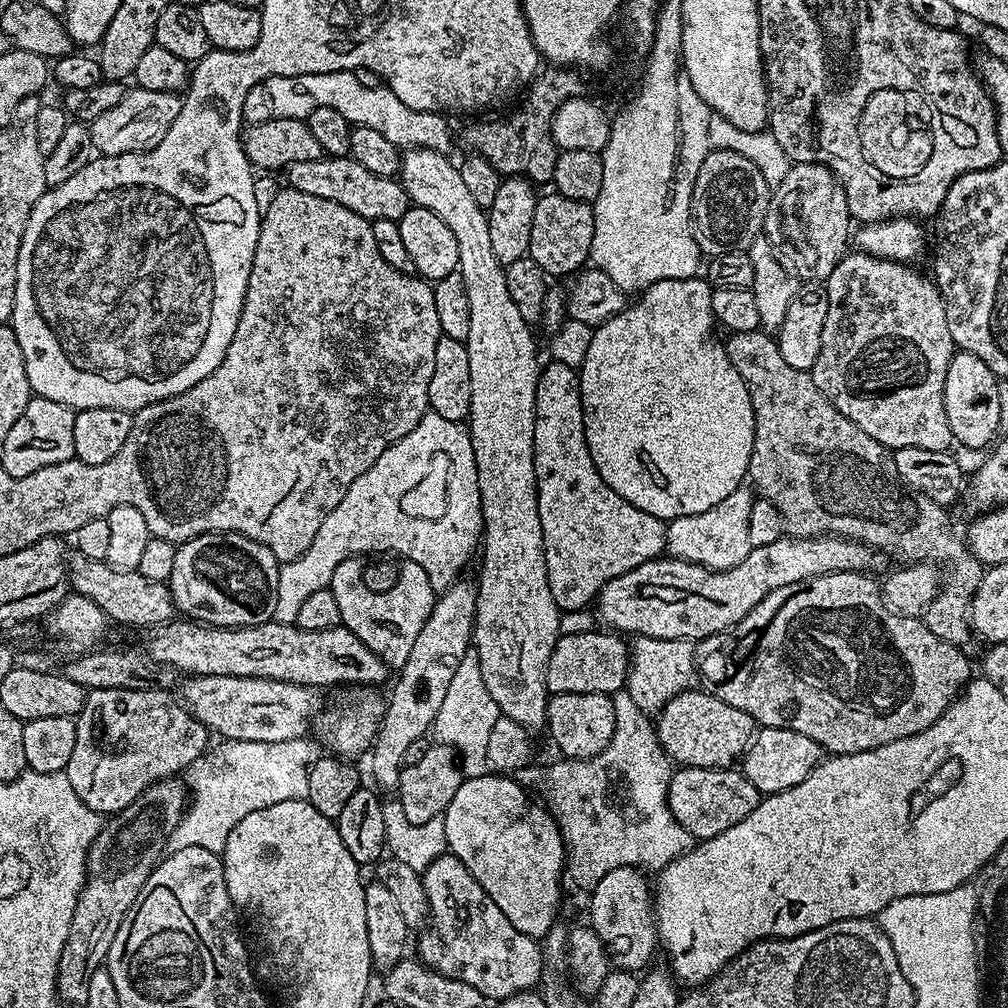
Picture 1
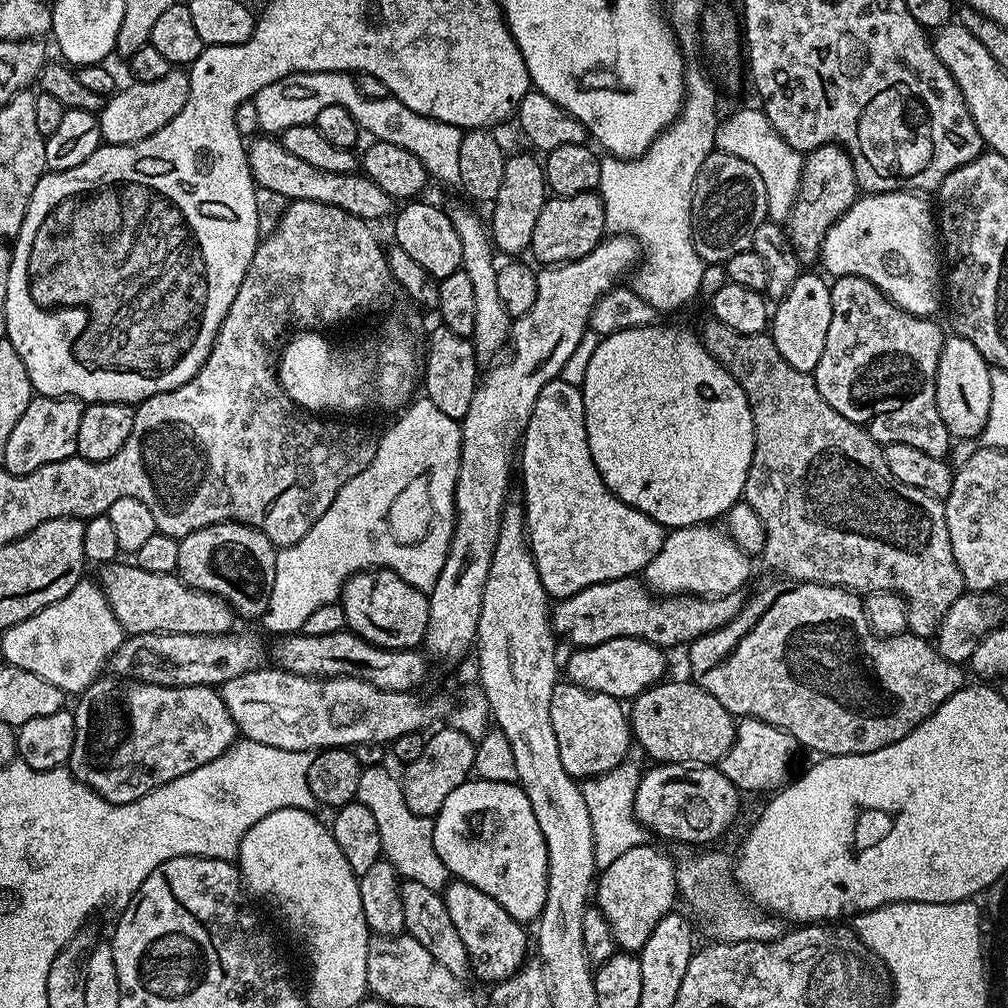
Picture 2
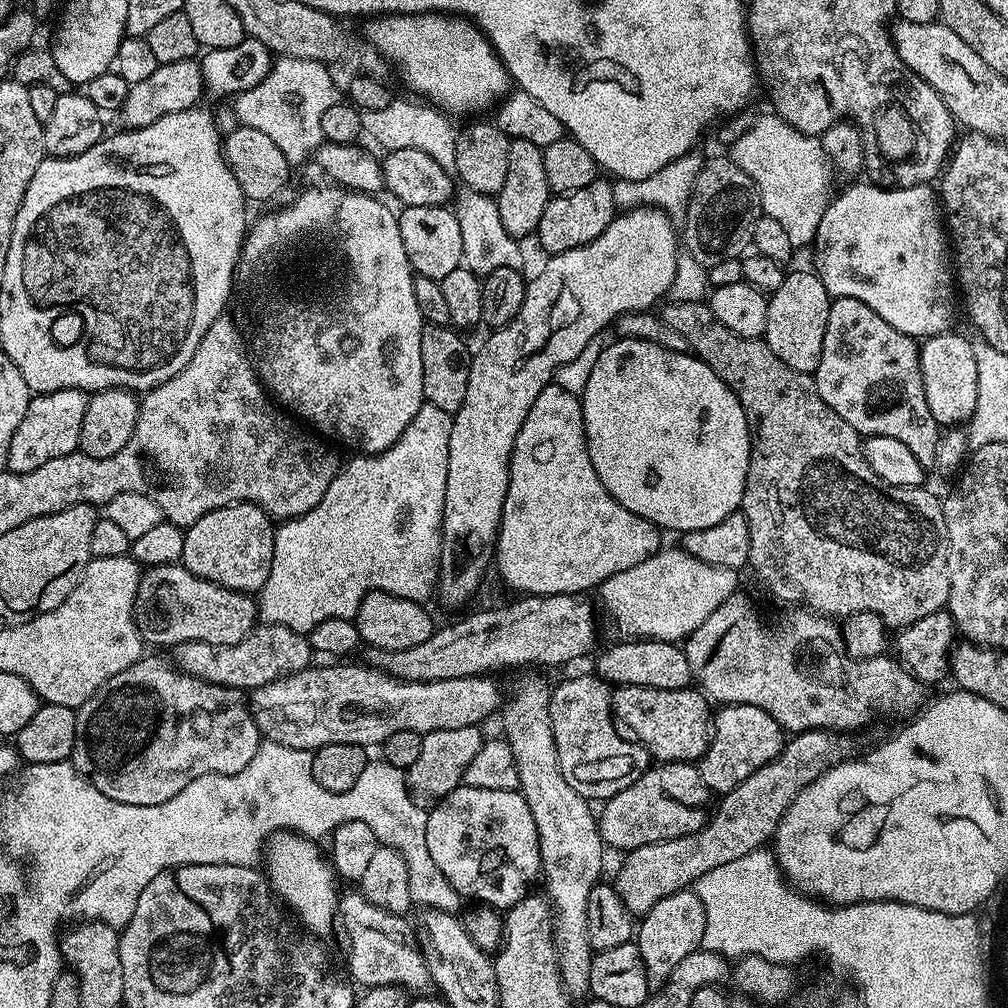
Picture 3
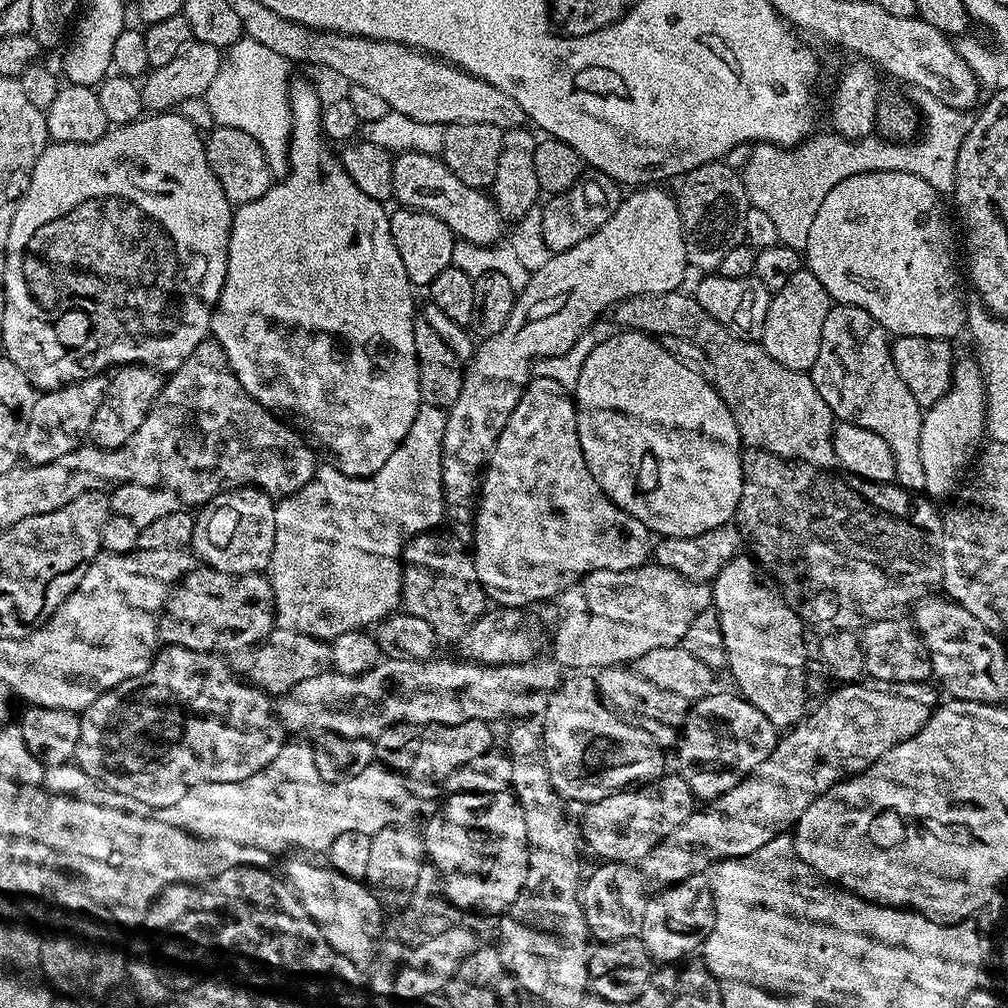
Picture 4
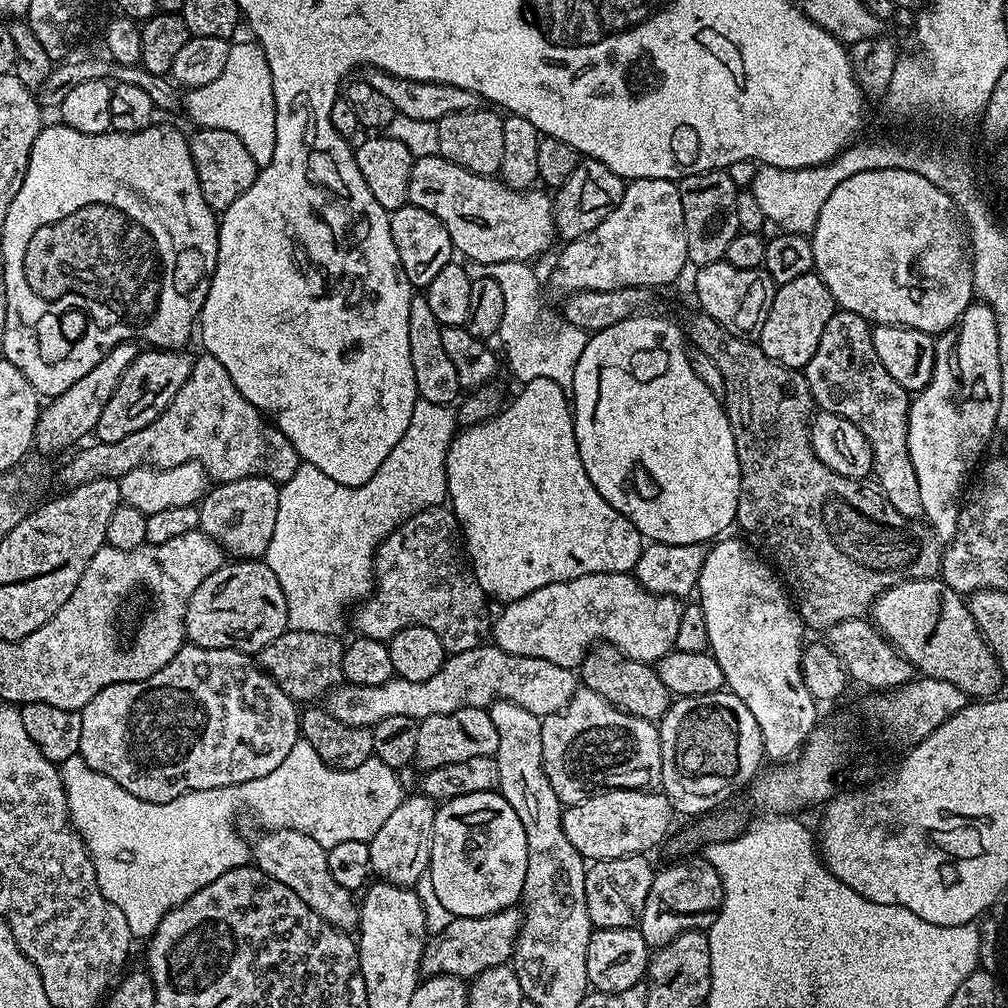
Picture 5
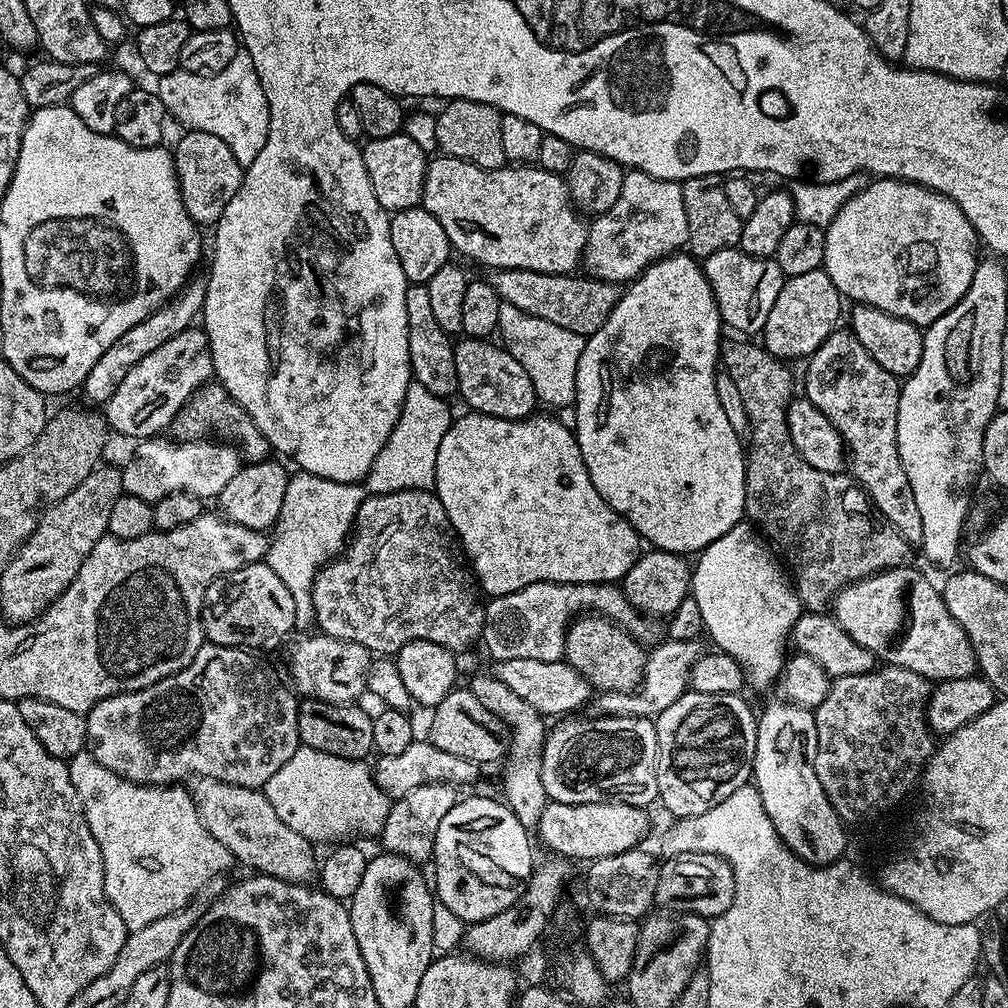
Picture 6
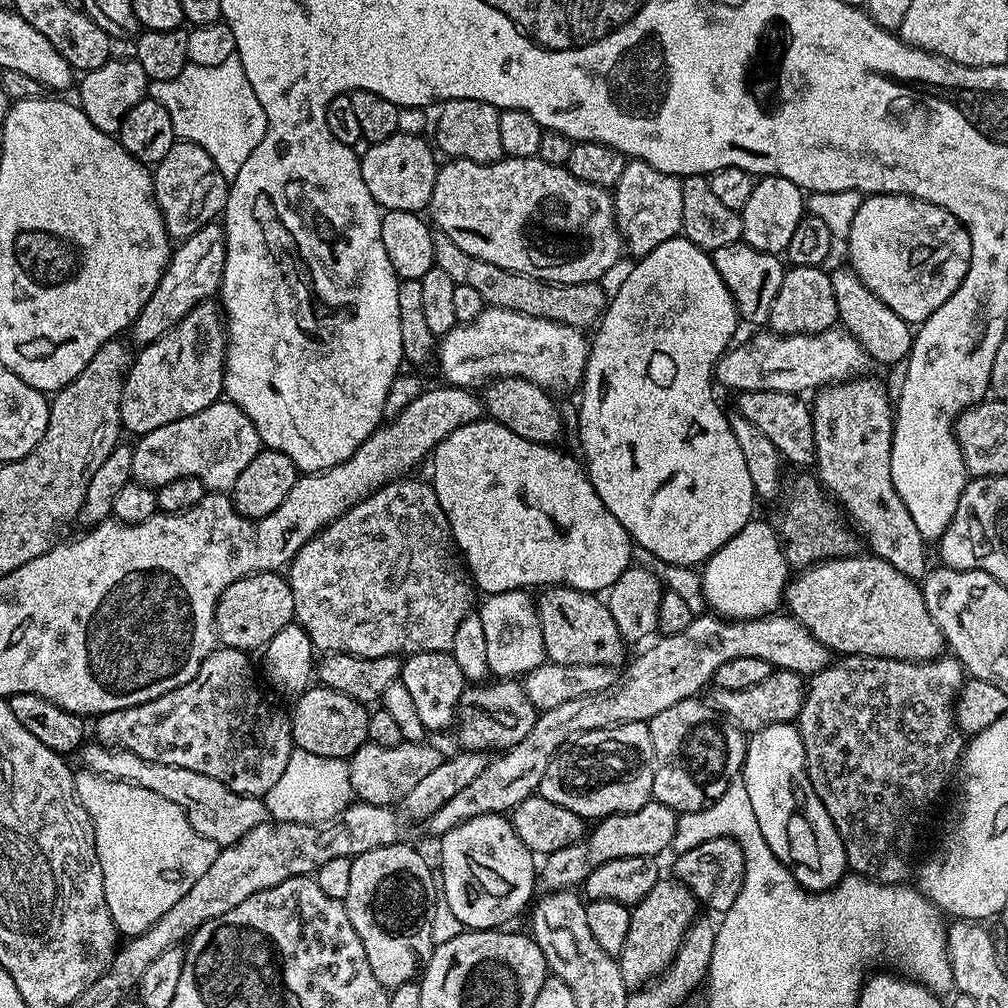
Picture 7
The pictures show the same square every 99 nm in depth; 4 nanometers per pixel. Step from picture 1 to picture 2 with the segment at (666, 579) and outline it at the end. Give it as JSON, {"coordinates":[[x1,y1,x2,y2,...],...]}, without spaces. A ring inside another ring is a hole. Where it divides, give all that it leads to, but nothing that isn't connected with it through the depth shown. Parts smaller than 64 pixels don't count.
{"coordinates":[[627,576,586,586,586,590,578,590,578,594,556,600,550,608,552,630,557,637,564,639,565,636,576,648,598,646,610,642,610,638,629,636,671,650,675,644,691,645,699,636,729,624,746,603,742,597,740,592,735,592,715,598,695,594,661,595,657,598,643,579]]}

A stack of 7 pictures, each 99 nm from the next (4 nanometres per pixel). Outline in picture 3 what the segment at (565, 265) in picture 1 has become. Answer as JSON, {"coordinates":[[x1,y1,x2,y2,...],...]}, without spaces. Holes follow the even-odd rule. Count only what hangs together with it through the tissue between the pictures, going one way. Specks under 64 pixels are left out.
{"coordinates":[[598,178,594,182,590,182,590,186,582,186,582,190,553,195,549,199,546,210,542,210,542,218,534,233,535,239,540,239,541,246,545,248,545,253,555,254,574,250,594,242,594,238,598,238,598,234,602,234,602,230,606,230,606,226,610,226,610,222,618,215,618,205,614,198,612,186,613,181,611,179]]}

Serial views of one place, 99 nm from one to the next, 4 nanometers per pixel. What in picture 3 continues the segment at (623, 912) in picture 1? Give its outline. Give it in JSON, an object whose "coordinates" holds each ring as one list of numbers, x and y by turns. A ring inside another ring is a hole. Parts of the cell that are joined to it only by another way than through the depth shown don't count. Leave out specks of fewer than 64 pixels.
{"coordinates":[[826,728,795,733,776,759,754,770,750,778,738,782,734,790,719,797,720,805,716,812,714,808,704,827,682,838,670,838,631,849,614,879,618,898,622,898,633,917,643,917,655,904,662,902,662,898,695,885,697,878,706,874,706,870,726,866,726,862,734,862,734,858,742,858,765,847,775,837,776,828,799,792,810,786,810,782,818,779,827,768,833,768,853,755,852,739,851,735,830,732]]}

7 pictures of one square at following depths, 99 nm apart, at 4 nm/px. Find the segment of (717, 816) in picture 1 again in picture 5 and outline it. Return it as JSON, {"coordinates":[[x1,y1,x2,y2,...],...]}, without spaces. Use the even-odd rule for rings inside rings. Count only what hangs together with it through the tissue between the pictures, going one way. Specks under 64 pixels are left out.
{"coordinates":[[609,788,589,794,576,804,567,805,564,808,562,830,566,830,570,846,574,846,574,850,578,850,585,861,595,862,651,853,651,848,667,834,672,816,674,809,663,791]]}

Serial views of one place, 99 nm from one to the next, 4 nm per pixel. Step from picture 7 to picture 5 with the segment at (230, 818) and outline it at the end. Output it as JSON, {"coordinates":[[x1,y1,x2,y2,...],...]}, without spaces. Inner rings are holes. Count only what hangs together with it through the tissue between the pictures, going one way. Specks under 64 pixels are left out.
{"coordinates":[[273,828,261,831,256,844,251,845,250,856,255,867,260,868,270,878,282,882,282,886,290,886,314,914,318,914,335,928,352,930,360,922,360,905,357,897,346,886,338,886,330,874,328,865,328,849,318,846,310,834,302,834,293,828]]}

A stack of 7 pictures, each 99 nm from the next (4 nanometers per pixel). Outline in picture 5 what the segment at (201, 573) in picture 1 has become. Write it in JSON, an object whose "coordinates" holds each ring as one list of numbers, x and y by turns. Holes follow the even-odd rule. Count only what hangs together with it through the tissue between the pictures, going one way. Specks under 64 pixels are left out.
{"coordinates":[[247,476,229,484,216,484,200,501,199,531,215,540,229,557,259,560,267,557,270,538,274,538,274,522,278,522,277,481]]}

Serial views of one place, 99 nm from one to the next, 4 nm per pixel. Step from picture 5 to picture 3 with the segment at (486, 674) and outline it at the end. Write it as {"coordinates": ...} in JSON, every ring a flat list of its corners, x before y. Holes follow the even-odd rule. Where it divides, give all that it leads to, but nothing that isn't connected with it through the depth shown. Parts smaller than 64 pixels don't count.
{"coordinates":[[328,662,325,668,309,666,300,672,278,678,261,688,251,689,252,717,264,740,273,740,282,746,315,750,338,742,383,745,390,734,398,730,414,730,421,734,434,730,458,730,458,726,480,726,487,716,497,715,502,704,500,688,491,675,470,678,446,678,442,682,406,682,387,676,363,662]]}

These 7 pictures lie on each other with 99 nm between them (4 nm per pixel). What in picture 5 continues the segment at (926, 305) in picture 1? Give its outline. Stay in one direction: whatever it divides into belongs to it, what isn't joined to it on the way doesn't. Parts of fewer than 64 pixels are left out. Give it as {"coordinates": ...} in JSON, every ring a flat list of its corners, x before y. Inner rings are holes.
{"coordinates":[[843,310,833,312,830,322,826,322,826,330,822,330,822,342,818,342,814,358,810,358,802,371,817,409,854,422,854,426,866,434,872,447,874,480,890,506,906,518,920,520,924,515,922,497,918,495,918,477,914,475,908,445,910,394,898,386,898,382,886,374,882,362,878,362,872,330,873,325,858,314]]}

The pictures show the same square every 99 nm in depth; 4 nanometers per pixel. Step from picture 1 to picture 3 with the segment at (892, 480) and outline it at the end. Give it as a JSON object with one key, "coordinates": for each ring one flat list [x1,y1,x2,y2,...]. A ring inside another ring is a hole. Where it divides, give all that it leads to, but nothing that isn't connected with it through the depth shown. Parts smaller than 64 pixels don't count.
{"coordinates":[[668,302,658,314,666,326,686,338,694,355,706,362,742,402,752,434,752,449,740,508,750,530,747,567,756,571,757,578,788,606,807,605,811,611,829,618,873,612,892,630,947,609,950,570,941,497,927,492,924,486,907,488,882,482,870,462,866,462,861,433,826,406,816,389,815,375,786,366,764,339,734,335,714,318,704,302]]}

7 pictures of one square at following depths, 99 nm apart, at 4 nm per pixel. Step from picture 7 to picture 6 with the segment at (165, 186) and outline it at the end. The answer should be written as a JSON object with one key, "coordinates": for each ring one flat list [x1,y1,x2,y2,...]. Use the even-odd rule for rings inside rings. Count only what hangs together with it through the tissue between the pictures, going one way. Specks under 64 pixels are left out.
{"coordinates":[[205,132,183,133,184,137,174,147,174,159,176,162,176,180,180,184,182,202,186,206,186,214,198,226,215,226,222,218,222,210,234,194,238,194,238,186,242,186,244,167,234,158,230,146,222,142,222,138]]}

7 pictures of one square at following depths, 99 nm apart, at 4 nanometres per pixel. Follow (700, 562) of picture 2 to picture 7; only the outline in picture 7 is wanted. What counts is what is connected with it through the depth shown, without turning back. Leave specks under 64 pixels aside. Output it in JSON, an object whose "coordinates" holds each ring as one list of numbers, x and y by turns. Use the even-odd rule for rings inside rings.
{"coordinates":[[524,590,517,592,493,592,487,597,484,605,479,605,478,614,482,618,482,627,486,633,486,660,491,675,496,678,523,678,530,670,546,662,544,655,544,638,540,625,540,614,535,599,531,600]]}

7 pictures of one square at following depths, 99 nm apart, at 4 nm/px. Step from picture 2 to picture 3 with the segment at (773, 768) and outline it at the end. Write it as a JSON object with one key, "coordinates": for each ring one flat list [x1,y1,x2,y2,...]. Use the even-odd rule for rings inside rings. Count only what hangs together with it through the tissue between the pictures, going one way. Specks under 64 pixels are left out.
{"coordinates":[[725,704,713,715,708,749,698,761,700,777,709,793,734,790,738,782,750,778,754,770,766,766,786,743,786,733,766,710,753,704]]}

